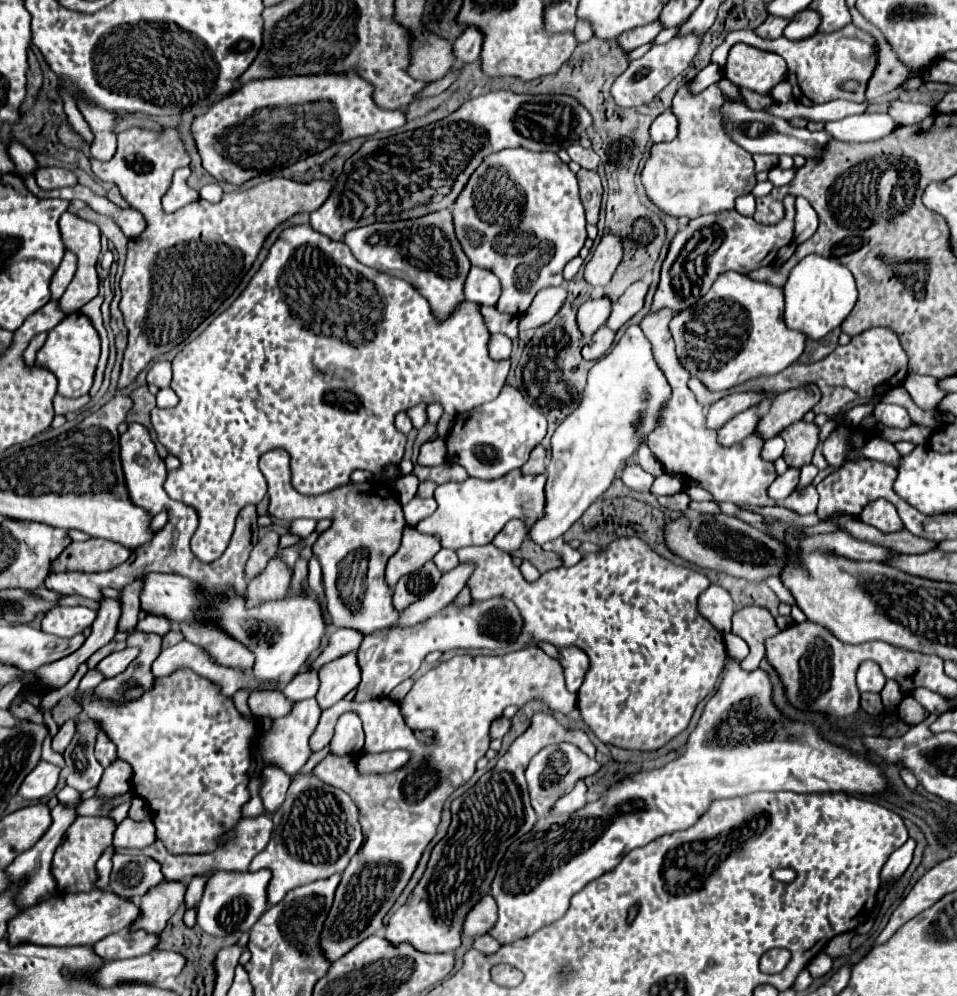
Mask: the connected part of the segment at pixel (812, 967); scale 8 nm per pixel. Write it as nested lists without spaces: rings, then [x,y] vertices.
[[[818,954],[810,964],[808,964],[808,970],[814,978],[822,978],[824,974],[828,974],[832,970],[832,958],[828,954]]]

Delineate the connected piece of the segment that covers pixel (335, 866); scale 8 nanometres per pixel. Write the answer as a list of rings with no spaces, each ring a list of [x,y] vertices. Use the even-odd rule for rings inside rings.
[[[298,772],[292,776],[286,800],[276,816],[272,816],[272,840],[266,850],[262,850],[250,862],[250,872],[258,872],[260,868],[268,868],[272,872],[272,880],[266,888],[268,904],[278,904],[290,890],[298,886],[342,872],[364,840],[358,818],[358,806],[346,792],[324,784],[314,776],[314,772]]]

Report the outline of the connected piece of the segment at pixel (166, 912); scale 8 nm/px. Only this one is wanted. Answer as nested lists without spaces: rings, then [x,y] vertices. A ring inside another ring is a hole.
[[[162,882],[152,892],[144,894],[140,898],[140,916],[132,922],[128,928],[130,932],[144,930],[146,934],[160,936],[166,922],[172,918],[172,914],[178,910],[178,906],[184,900],[186,882]]]

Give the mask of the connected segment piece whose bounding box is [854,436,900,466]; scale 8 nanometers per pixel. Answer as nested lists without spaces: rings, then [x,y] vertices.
[[[872,436],[872,438],[868,438],[866,444],[864,444],[862,448],[858,448],[854,454],[860,456],[860,458],[882,460],[882,462],[892,464],[892,466],[898,466],[898,460],[900,460],[900,454],[896,452],[894,444],[888,444],[888,442],[882,440],[880,436]]]

